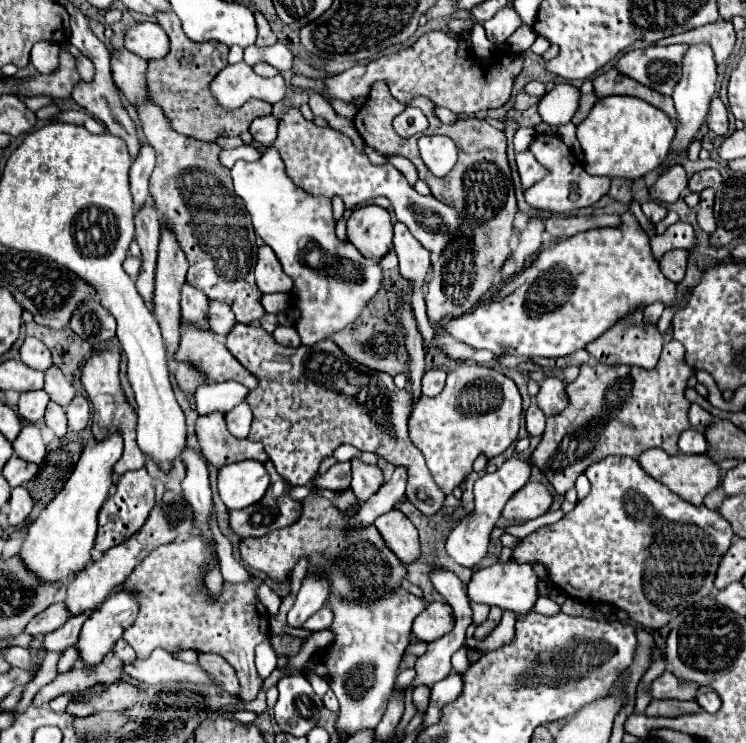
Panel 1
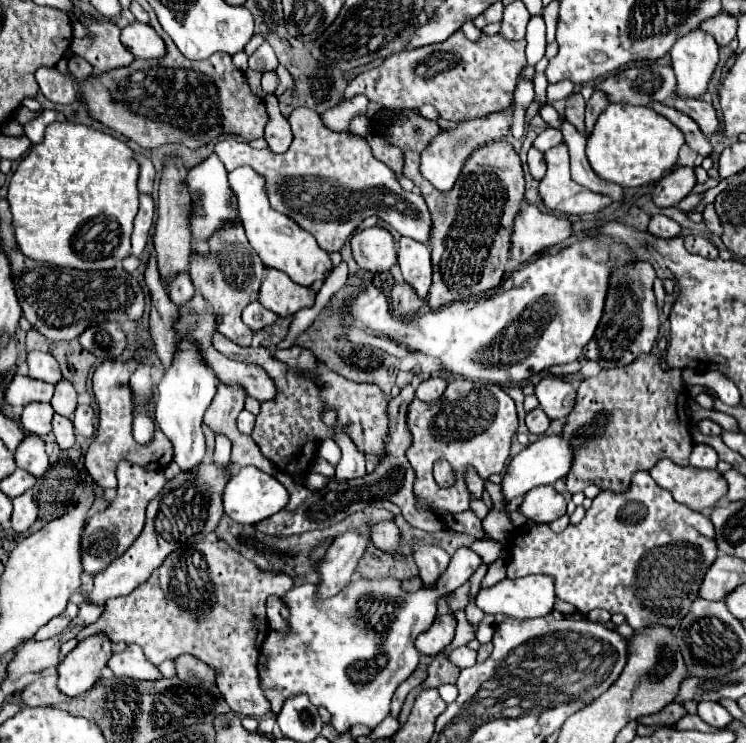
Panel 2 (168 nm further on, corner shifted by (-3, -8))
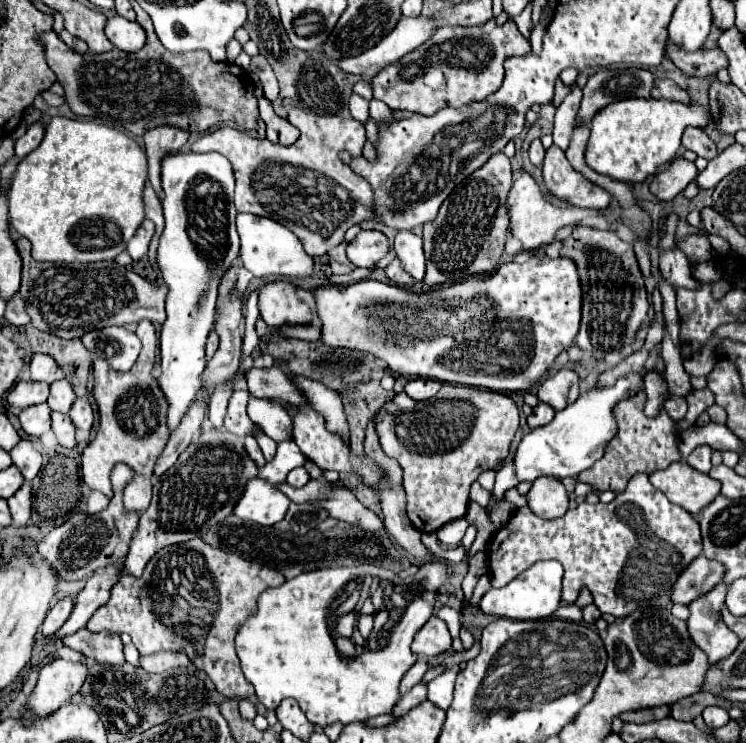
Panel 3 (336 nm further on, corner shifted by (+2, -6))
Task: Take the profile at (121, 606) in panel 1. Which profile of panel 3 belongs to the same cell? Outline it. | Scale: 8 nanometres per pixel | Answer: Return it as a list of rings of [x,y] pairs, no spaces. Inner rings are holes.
[[[62,658],[52,660],[40,670],[38,684],[28,698],[30,716],[48,716],[66,704],[76,692],[80,692],[88,668],[84,660],[68,662]]]

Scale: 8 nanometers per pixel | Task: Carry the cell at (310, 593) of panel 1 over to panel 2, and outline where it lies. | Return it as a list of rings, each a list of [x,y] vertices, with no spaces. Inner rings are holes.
[[[345,532],[329,546],[325,560],[321,562],[321,582],[317,586],[317,594],[321,598],[335,596],[335,592],[343,590],[343,586],[351,582],[355,566],[367,546],[367,538],[369,534]]]

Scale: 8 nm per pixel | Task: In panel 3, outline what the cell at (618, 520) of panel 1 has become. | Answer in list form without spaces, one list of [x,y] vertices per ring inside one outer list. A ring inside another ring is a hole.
[[[634,474],[628,482],[628,488],[618,494],[610,504],[588,504],[582,502],[576,508],[568,510],[564,516],[554,520],[544,520],[532,514],[528,506],[518,508],[510,522],[502,526],[488,544],[488,564],[490,564],[490,580],[494,588],[506,586],[518,574],[528,570],[532,564],[540,560],[558,560],[564,566],[562,580],[562,598],[566,602],[574,602],[582,586],[588,586],[594,598],[596,608],[604,614],[612,614],[616,618],[626,618],[630,612],[638,608],[670,608],[670,588],[674,588],[674,580],[686,566],[702,554],[702,536],[700,526],[690,512],[682,506],[672,504],[662,492],[658,492],[646,474]]]

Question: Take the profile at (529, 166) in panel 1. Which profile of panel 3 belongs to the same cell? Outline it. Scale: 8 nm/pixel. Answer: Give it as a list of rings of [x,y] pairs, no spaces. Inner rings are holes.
[[[534,140],[534,142],[530,144],[528,154],[530,154],[530,162],[532,162],[534,166],[542,166],[542,160],[544,160],[544,146],[542,146],[540,140]]]

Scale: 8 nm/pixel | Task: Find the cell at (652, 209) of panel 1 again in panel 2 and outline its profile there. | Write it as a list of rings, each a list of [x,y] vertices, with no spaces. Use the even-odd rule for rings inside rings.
[[[657,214],[649,222],[649,234],[655,236],[655,238],[665,238],[665,240],[677,238],[677,236],[681,236],[681,226],[675,220]]]

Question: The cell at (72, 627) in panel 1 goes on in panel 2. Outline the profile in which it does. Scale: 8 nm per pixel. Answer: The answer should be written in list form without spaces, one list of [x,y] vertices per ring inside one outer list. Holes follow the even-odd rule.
[[[223,540],[197,542],[193,546],[185,546],[169,554],[165,562],[159,568],[155,568],[151,578],[143,586],[133,590],[129,596],[109,598],[99,622],[83,628],[77,638],[85,640],[89,636],[103,632],[113,644],[137,644],[143,648],[145,658],[155,666],[181,654],[191,654],[215,670],[217,688],[233,712],[243,716],[263,716],[271,708],[269,701],[263,698],[263,692],[259,690],[259,676],[255,664],[259,658],[259,646],[263,644],[263,638],[270,630],[266,602],[269,596],[279,596],[281,592],[287,592],[291,586],[291,576],[283,572],[275,574],[261,570],[255,562],[243,558],[233,548],[229,548]]]

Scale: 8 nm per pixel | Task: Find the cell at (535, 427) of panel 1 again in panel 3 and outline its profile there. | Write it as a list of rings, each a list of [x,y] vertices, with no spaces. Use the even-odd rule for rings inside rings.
[[[540,402],[534,410],[532,410],[532,414],[528,416],[528,426],[530,428],[538,428],[538,426],[544,426],[544,424],[548,424],[548,422],[552,422],[552,418],[554,418],[554,408],[550,408],[548,404],[544,404],[544,402]]]

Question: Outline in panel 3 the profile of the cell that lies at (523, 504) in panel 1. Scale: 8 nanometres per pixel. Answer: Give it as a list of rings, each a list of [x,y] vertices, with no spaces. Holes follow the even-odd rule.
[[[538,478],[526,494],[528,508],[540,518],[560,518],[568,510],[568,494],[560,480]]]

